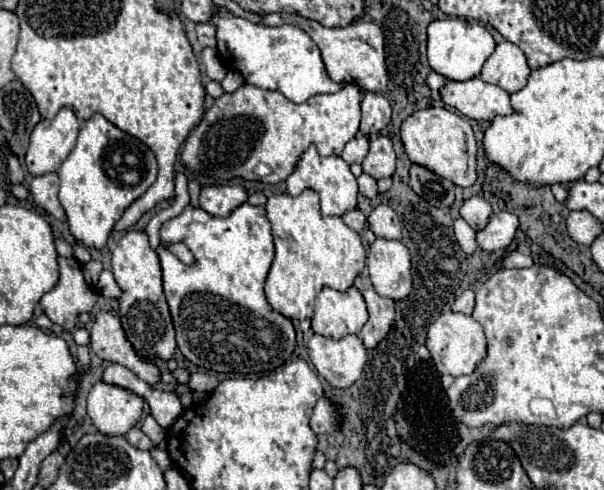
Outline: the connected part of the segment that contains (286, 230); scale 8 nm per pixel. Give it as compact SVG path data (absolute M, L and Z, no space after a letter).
M306 189L298 197L288 193L272 195L266 203L266 219L272 225L276 257L264 291L272 309L288 319L312 317L314 299L322 287L346 291L366 265L360 235L346 227L340 217L322 217L318 207L318 193L314 189Z

